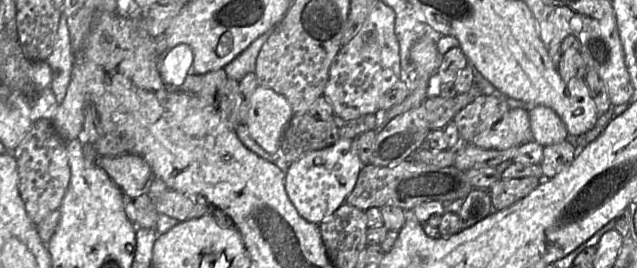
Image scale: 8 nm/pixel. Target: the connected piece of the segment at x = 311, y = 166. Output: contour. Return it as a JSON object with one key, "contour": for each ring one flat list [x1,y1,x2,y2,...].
{"contour":[[343,139,327,148,307,153,289,165,285,172,285,190,299,215,319,225,345,203,364,166,357,152,356,139]]}

